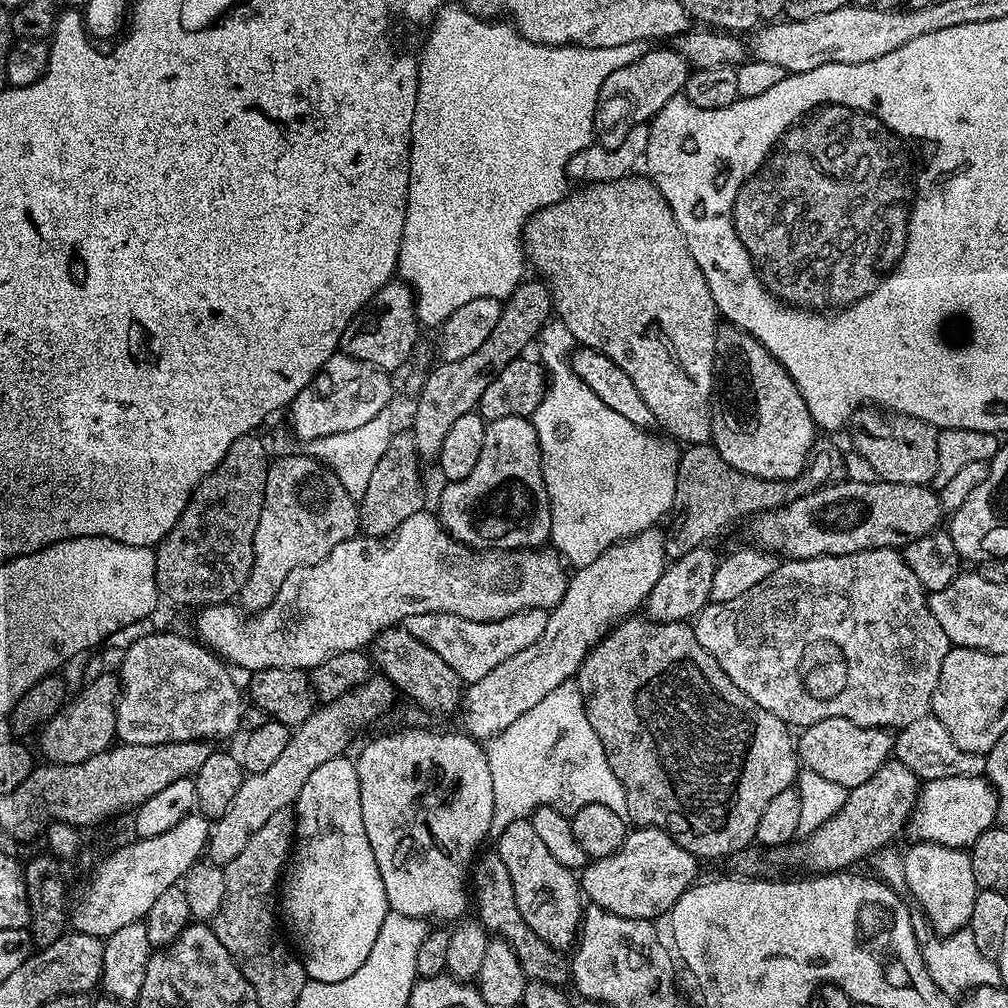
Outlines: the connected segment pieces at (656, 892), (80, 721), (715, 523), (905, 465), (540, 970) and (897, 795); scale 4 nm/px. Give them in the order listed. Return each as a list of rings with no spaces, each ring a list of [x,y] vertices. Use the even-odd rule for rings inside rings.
[[[636,826],[614,854],[585,864],[578,879],[581,893],[589,905],[622,918],[655,921],[656,916],[667,917],[674,902],[697,883],[696,864],[697,856],[678,846],[670,834],[660,828]]]
[[[113,673],[89,679],[84,689],[65,703],[63,709],[44,722],[39,729],[40,750],[49,763],[86,762],[99,752],[113,747],[116,735],[116,703],[120,697],[120,681]]]
[[[820,438],[812,445],[810,463],[799,476],[795,476],[793,480],[763,480],[762,478],[754,478],[750,474],[744,474],[742,470],[734,470],[734,466],[730,466],[730,462],[726,462],[720,457],[718,450],[713,448],[711,443],[687,445],[681,451],[678,462],[678,478],[674,490],[674,502],[672,503],[674,511],[670,516],[672,525],[666,528],[665,553],[672,558],[682,554],[690,554],[690,550],[705,547],[709,542],[712,542],[708,540],[722,535],[731,524],[736,524],[739,520],[745,519],[744,521],[747,521],[757,512],[770,508],[782,508],[806,494],[810,494],[816,488],[823,488],[825,484],[845,479],[844,455],[845,453],[832,441],[832,438]]]
[[[864,406],[855,413],[851,428],[851,447],[874,466],[879,479],[899,484],[931,485],[935,481],[938,470],[938,429],[933,424],[876,406]]]
[[[494,850],[485,851],[477,855],[470,869],[470,888],[474,893],[474,912],[481,924],[488,929],[489,933],[495,934],[499,939],[505,940],[518,954],[518,962],[522,966],[524,975],[529,980],[545,980],[557,986],[563,985],[569,979],[570,972],[566,967],[564,960],[559,951],[551,948],[522,918],[518,910],[518,902],[514,902],[514,882],[510,882],[510,874],[503,864],[502,858]],[[476,891],[476,896],[475,892]]]
[[[889,758],[885,764],[878,766],[878,774],[874,774],[874,778],[866,778],[862,786],[847,789],[844,805],[838,814],[822,822],[818,830],[793,843],[787,851],[769,851],[768,860],[772,864],[780,864],[785,860],[796,868],[812,868],[808,870],[816,874],[851,869],[854,866],[851,864],[858,860],[867,861],[873,854],[887,849],[891,845],[888,843],[899,832],[905,831],[921,787],[922,781],[906,766],[902,766],[902,762]]]

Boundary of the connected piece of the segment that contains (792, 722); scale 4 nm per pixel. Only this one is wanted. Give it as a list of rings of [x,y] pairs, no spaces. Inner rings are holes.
[[[871,548],[845,556],[819,556],[809,560],[785,559],[777,563],[774,574],[758,586],[746,590],[746,594],[738,594],[738,598],[730,598],[730,602],[709,602],[695,617],[694,627],[698,642],[722,666],[722,670],[762,710],[770,710],[778,719],[796,730],[809,728],[814,722],[822,722],[822,718],[846,718],[858,726],[867,728],[887,728],[899,730],[905,728],[910,722],[918,722],[918,718],[926,718],[932,711],[934,686],[938,686],[938,674],[942,671],[942,658],[946,658],[950,647],[946,638],[946,630],[938,626],[938,618],[930,614],[928,605],[929,593],[914,578],[914,570],[906,566],[903,555],[895,548]]]

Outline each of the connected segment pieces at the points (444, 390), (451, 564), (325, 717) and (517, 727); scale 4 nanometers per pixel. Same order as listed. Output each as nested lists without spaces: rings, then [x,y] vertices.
[[[527,279],[509,295],[503,306],[494,330],[478,350],[455,362],[437,363],[437,367],[425,380],[410,431],[415,440],[421,459],[437,459],[440,455],[442,442],[445,440],[450,427],[462,414],[475,411],[483,391],[510,364],[519,359],[528,344],[537,339],[543,327],[553,313],[552,296],[547,285],[539,279]]]
[[[425,510],[418,514],[410,514],[410,518],[406,518],[406,522],[402,522],[402,526],[398,526],[395,532],[387,537],[386,542],[380,538],[365,538],[363,535],[357,534],[351,536],[346,542],[338,542],[338,546],[334,546],[334,550],[330,550],[330,554],[326,554],[326,558],[322,558],[318,563],[301,564],[300,567],[290,570],[290,574],[286,578],[286,582],[282,582],[282,590],[278,590],[274,602],[270,602],[270,606],[266,606],[266,610],[262,610],[259,614],[253,616],[245,614],[232,602],[201,607],[197,611],[200,613],[196,616],[196,628],[200,631],[201,636],[199,636],[199,639],[211,651],[223,657],[229,665],[245,667],[246,670],[250,670],[252,673],[261,672],[267,668],[302,668],[311,670],[318,667],[322,662],[326,662],[326,658],[330,658],[334,654],[342,654],[346,650],[359,652],[367,649],[372,641],[376,639],[379,632],[385,632],[387,628],[403,625],[404,620],[414,614],[449,612],[455,616],[470,618],[474,622],[486,622],[488,624],[491,620],[501,620],[510,614],[518,614],[522,610],[534,610],[535,608],[551,610],[556,607],[556,604],[562,598],[562,594],[566,594],[569,573],[564,572],[565,565],[562,563],[560,552],[548,546],[542,548],[513,548],[511,550],[477,550],[469,548],[467,544],[458,543],[452,537],[452,533],[440,523],[433,513],[431,516],[430,512]]]
[[[373,674],[365,684],[350,689],[342,698],[321,703],[316,711],[296,728],[291,729],[292,737],[286,742],[282,755],[266,770],[245,775],[242,786],[238,786],[238,794],[234,794],[234,802],[226,806],[221,816],[215,817],[210,828],[206,856],[217,866],[229,864],[244,849],[246,842],[254,838],[254,834],[278,810],[292,808],[296,799],[302,794],[302,786],[306,786],[306,778],[322,762],[330,762],[335,756],[345,755],[352,740],[352,731],[367,720],[376,720],[383,712],[392,708],[398,697],[398,689],[387,676]]]
[[[574,682],[550,690],[538,706],[526,710],[514,726],[487,741],[490,779],[494,782],[493,837],[515,820],[531,817],[538,808],[553,808],[565,814],[582,806],[610,806],[614,814],[627,817],[626,790],[610,770],[606,750],[586,718],[580,687]]]

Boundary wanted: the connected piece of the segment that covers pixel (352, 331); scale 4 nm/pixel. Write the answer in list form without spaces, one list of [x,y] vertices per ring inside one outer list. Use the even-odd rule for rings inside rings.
[[[399,278],[388,281],[378,294],[374,294],[371,302],[365,306],[359,314],[346,326],[338,345],[339,351],[350,358],[361,360],[362,362],[372,363],[374,367],[383,368],[387,373],[395,373],[395,368],[400,368],[412,356],[412,351],[416,348],[416,339],[420,336],[422,325],[416,318],[416,298],[412,295],[411,288]]]

